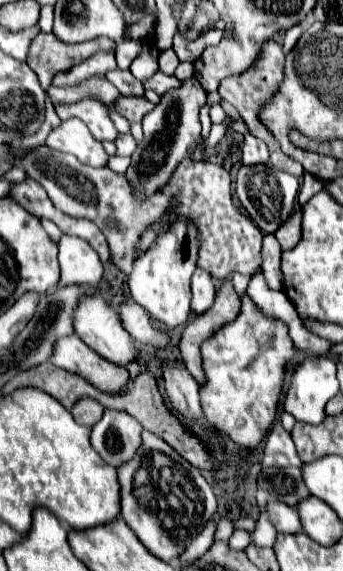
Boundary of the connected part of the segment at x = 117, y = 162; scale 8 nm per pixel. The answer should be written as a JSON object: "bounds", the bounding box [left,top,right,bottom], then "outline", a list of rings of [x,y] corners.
{"bounds":[108,156,131,173],"outline":[[[110,156],[108,167],[116,173],[125,173],[131,164],[131,157]]]}

